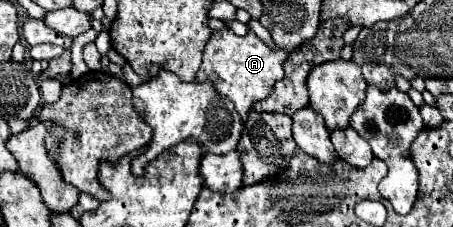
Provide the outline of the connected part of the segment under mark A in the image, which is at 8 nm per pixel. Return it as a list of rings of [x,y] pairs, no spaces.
[[[230,29],[214,31],[206,43],[206,49],[202,55],[202,65],[196,73],[196,79],[206,81],[206,79],[212,79],[212,75],[216,75],[214,89],[236,105],[236,111],[242,119],[248,119],[248,111],[252,109],[252,105],[256,101],[266,99],[272,93],[274,83],[284,77],[284,69],[282,69],[284,59],[288,59],[288,57],[282,49],[272,51],[252,31],[246,37],[238,37]]]

